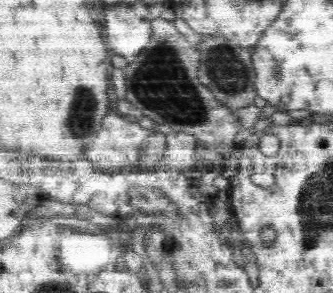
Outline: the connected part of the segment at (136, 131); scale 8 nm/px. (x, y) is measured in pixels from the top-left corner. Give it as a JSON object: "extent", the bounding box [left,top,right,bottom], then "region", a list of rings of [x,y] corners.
{"extent":[82,112,150,171],"region":[[[108,112],[102,118],[100,130],[94,134],[92,142],[82,150],[94,169],[100,171],[126,171],[139,166],[142,148],[146,138],[150,136],[148,128],[142,128],[135,119],[124,118],[118,112]]]}

